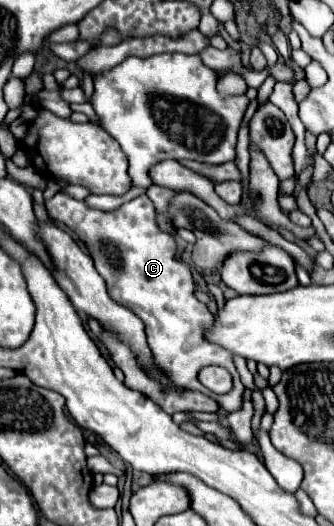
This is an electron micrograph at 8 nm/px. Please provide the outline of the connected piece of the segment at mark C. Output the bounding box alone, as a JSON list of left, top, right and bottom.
[46,192,244,412]

